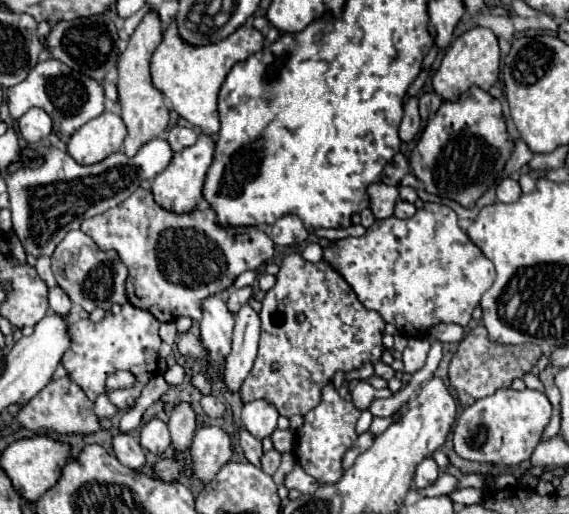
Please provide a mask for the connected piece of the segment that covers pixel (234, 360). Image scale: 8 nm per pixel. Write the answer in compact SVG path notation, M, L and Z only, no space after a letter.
M245 304L235 314L235 330L233 330L233 350L225 358L223 382L227 392L239 392L243 380L253 368L259 346L259 314Z

